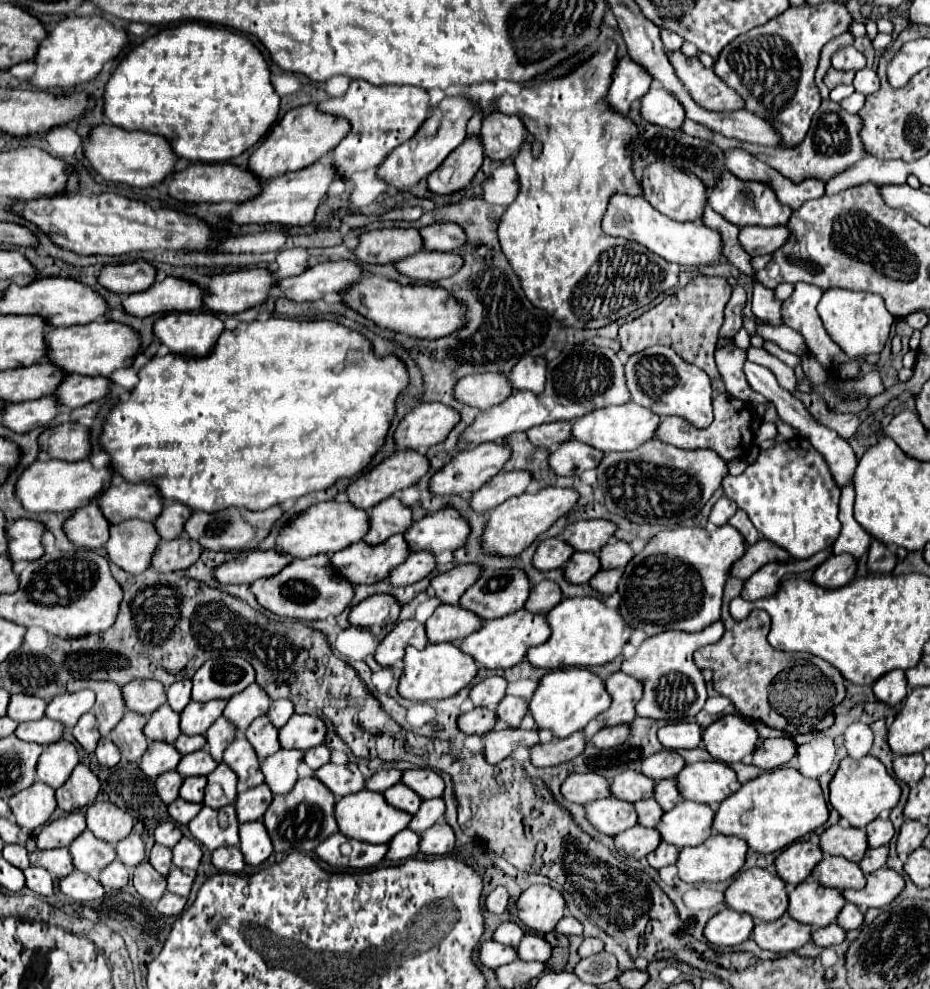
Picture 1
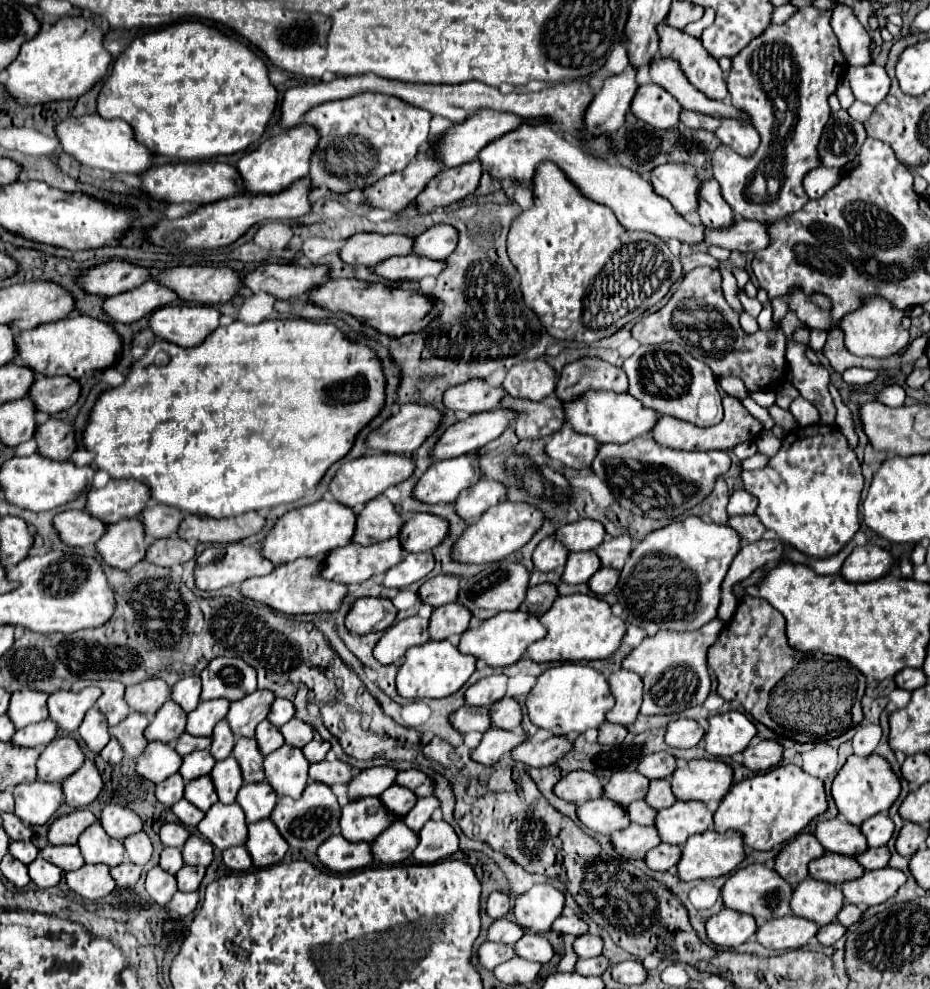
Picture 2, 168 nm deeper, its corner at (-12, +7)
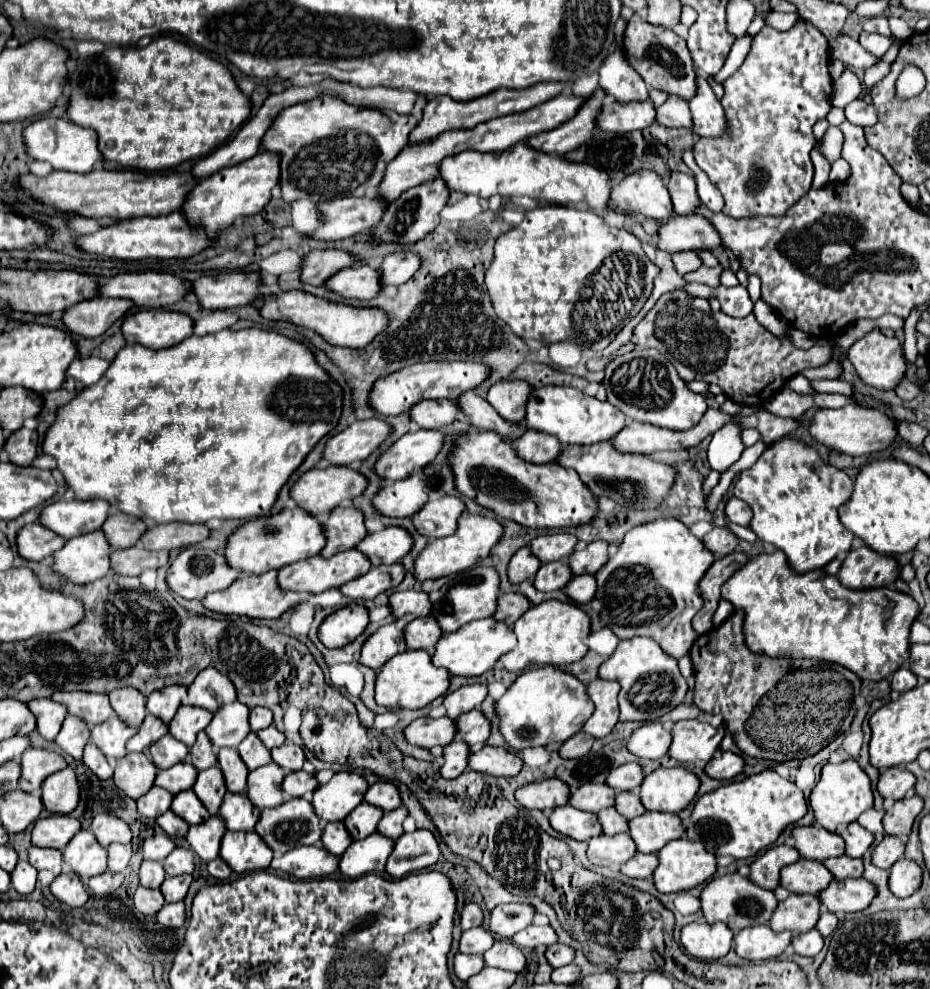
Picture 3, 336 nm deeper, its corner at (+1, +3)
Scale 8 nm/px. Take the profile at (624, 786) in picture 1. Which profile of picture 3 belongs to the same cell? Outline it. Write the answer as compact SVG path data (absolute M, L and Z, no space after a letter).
M588 782L570 796L570 804L584 812L598 812L602 808L614 806L614 798L616 798L616 790L612 786Z

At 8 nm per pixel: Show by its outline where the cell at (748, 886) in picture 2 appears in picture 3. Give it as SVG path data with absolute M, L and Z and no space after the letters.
M738 872L726 874L722 878L712 878L706 884L706 888L702 890L700 902L702 902L702 912L704 912L706 922L710 922L710 924L724 922L734 932L740 932L742 928L756 926L756 924L768 924L770 916L774 914L776 904L778 904L774 892L756 886L754 882L750 882L750 878L740 876Z

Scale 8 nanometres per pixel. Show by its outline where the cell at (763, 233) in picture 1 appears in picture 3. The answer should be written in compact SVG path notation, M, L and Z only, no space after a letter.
M674 216L666 220L658 232L658 248L674 252L696 252L696 250L714 250L722 248L722 238L714 234L714 226L706 218L698 216Z

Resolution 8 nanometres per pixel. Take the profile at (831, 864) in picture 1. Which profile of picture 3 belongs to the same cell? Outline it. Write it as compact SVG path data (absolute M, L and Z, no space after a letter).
M800 858L798 862L782 868L780 884L794 894L818 894L832 880L834 876L830 874L830 870L826 870L822 862Z

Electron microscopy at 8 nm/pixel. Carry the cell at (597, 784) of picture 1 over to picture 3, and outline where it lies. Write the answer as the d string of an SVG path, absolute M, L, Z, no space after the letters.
M548 778L542 782L530 782L516 790L516 798L526 808L538 810L554 810L558 806L568 804L570 786L558 778Z

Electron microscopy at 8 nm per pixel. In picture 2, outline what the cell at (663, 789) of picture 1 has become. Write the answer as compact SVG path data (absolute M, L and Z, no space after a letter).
M651 780L645 802L655 810L663 810L663 808L671 806L675 802L675 796L671 794L669 782L667 780Z

